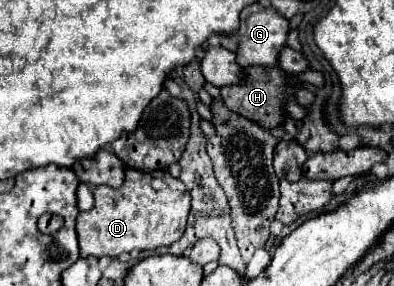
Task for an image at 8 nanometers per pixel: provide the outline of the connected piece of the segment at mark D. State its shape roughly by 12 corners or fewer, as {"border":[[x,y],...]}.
{"border":[[127,167],[77,217],[81,257],[169,247],[191,199],[167,171]]}

